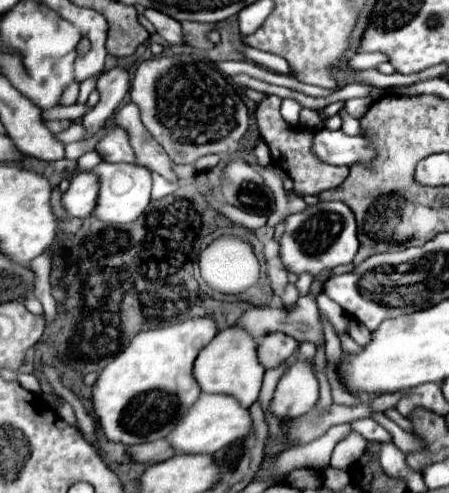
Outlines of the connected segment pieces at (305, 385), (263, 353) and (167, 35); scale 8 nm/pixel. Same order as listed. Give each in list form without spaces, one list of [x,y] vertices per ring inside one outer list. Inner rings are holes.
[[[295,361],[291,369],[281,377],[269,413],[279,421],[299,417],[315,407],[319,399],[319,381],[307,361]]]
[[[267,333],[257,345],[257,357],[265,369],[281,365],[297,347],[297,341],[285,333]]]
[[[145,11],[145,17],[155,25],[157,33],[171,45],[187,45],[185,43],[185,33],[181,23],[177,23],[175,19],[169,19],[165,13],[161,11]]]

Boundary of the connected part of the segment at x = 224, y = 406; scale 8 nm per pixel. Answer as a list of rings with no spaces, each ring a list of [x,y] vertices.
[[[201,393],[199,399],[187,409],[187,413],[177,419],[177,425],[169,431],[165,439],[175,449],[175,453],[213,455],[213,451],[219,451],[221,447],[237,439],[243,439],[245,433],[249,433],[249,429],[249,411],[245,407],[239,407],[239,403],[233,397]]]

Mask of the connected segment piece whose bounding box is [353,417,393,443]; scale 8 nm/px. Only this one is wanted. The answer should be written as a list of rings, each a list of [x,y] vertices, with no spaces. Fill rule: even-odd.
[[[361,419],[361,421],[353,421],[353,429],[357,433],[361,433],[365,439],[369,441],[381,441],[381,443],[389,443],[393,441],[391,433],[387,429],[383,429],[375,419]]]

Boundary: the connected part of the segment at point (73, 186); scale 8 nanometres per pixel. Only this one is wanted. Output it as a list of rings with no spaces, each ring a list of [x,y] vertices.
[[[89,173],[69,177],[69,185],[61,195],[61,205],[69,217],[85,219],[91,215],[97,199],[97,181]]]

